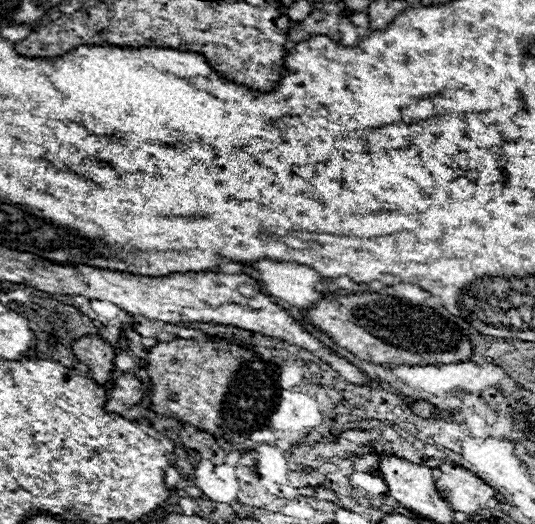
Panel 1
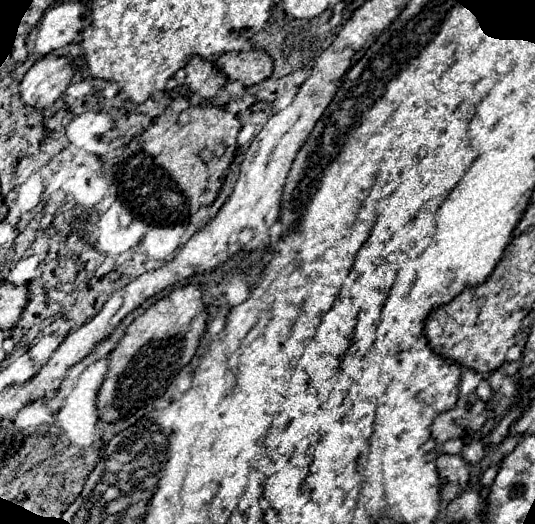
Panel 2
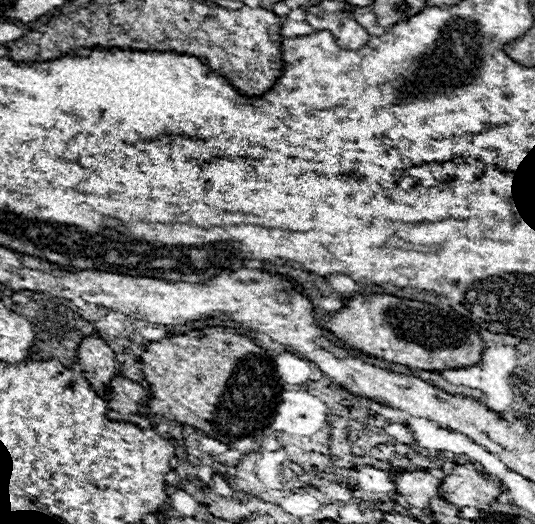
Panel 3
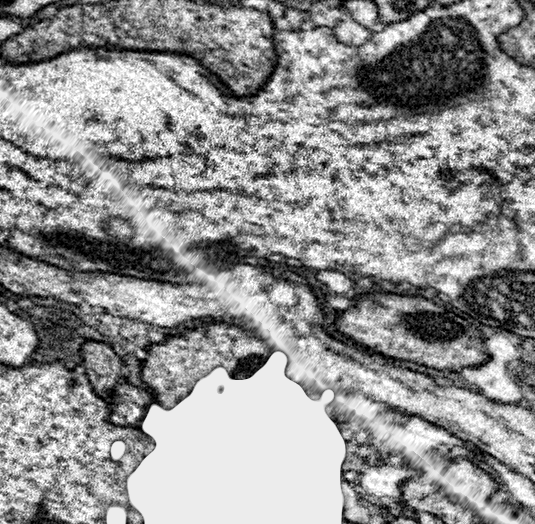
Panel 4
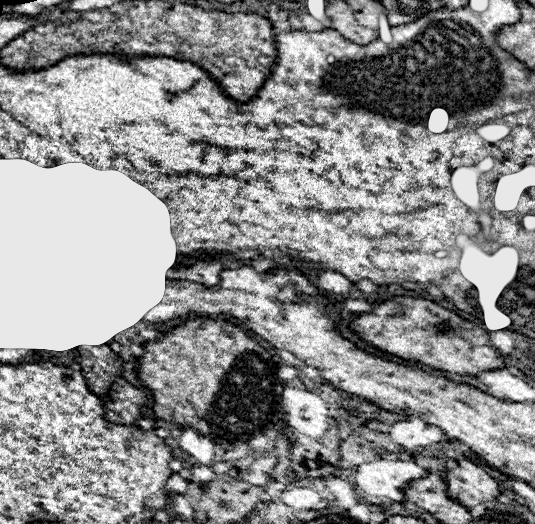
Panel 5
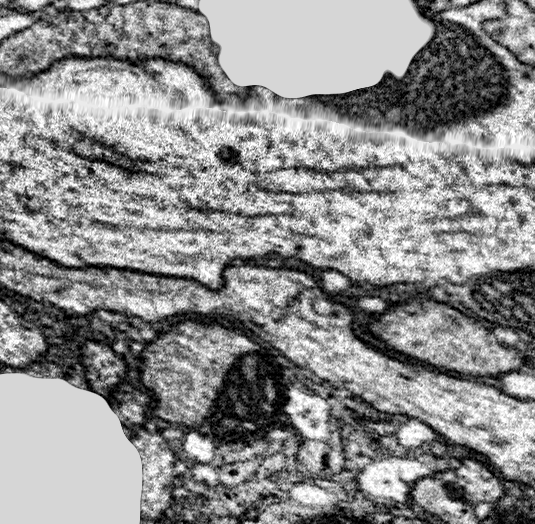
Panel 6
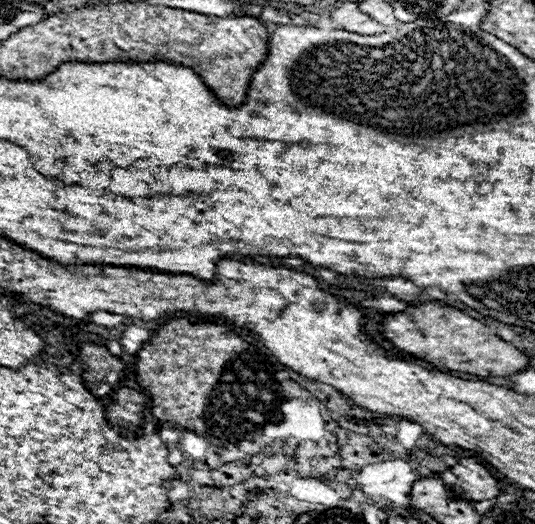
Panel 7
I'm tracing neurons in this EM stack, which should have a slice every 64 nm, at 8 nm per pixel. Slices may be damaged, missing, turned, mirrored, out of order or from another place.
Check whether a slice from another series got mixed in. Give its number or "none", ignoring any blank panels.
none

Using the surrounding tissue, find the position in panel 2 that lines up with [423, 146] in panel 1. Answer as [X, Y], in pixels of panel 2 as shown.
[312, 451]

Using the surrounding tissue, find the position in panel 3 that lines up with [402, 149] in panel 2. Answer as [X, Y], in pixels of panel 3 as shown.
[110, 184]

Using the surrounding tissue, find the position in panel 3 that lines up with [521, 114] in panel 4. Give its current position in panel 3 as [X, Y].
[524, 117]

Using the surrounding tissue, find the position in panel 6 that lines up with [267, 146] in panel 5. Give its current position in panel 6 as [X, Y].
[271, 146]

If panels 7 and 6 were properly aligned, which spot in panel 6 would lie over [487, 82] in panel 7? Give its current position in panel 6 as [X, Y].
[483, 82]

